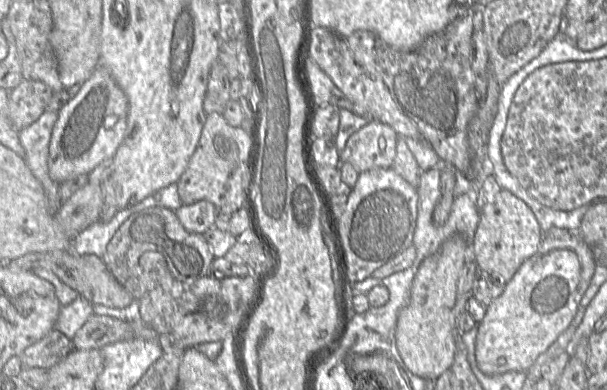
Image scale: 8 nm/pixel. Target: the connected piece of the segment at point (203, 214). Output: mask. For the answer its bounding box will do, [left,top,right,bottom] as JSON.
[175,200,216,234]

